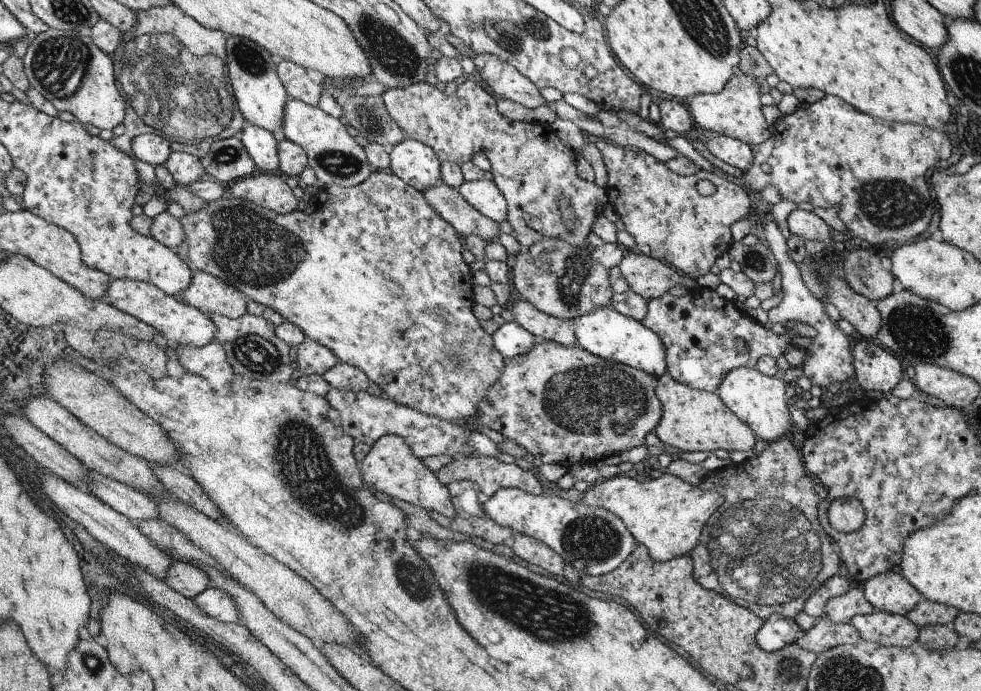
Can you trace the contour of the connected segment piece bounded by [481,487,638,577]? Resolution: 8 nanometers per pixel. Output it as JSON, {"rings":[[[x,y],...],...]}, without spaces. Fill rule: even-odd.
{"rings":[[[506,487],[481,504],[486,514],[500,526],[511,528],[547,544],[578,572],[602,576],[616,570],[638,545],[626,525],[609,510],[575,503],[559,495],[533,495],[516,487]]]}

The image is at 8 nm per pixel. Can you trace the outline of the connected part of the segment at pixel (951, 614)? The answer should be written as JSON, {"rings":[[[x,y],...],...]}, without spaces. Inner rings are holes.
{"rings":[[[922,598],[907,617],[919,628],[930,625],[951,626],[959,612],[957,608]]]}

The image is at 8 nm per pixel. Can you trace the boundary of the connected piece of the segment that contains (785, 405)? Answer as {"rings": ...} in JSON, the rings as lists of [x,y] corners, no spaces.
{"rings":[[[738,367],[725,376],[716,394],[742,422],[752,427],[758,440],[772,443],[787,436],[793,425],[791,403],[786,398],[787,385],[784,380],[776,378],[775,375],[762,374],[755,368]]]}

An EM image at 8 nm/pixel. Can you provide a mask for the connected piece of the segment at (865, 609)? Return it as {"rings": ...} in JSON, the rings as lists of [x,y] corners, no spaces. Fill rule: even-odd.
{"rings":[[[854,585],[846,594],[832,597],[824,606],[824,616],[835,623],[849,623],[856,615],[872,614],[876,609],[868,602],[861,585]]]}

